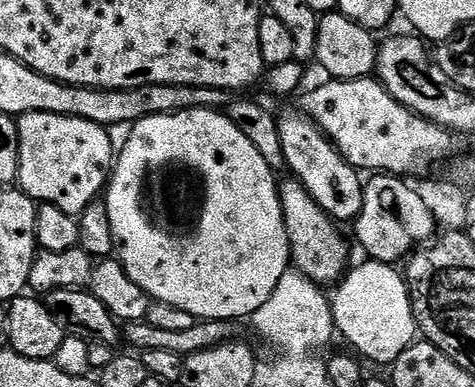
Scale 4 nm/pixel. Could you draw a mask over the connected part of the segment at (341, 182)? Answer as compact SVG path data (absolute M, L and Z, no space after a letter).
M301 111L286 112L278 120L280 142L283 146L286 167L306 188L312 197L335 222L353 222L364 206L364 180L359 169L353 168L340 150L318 127L318 123Z

